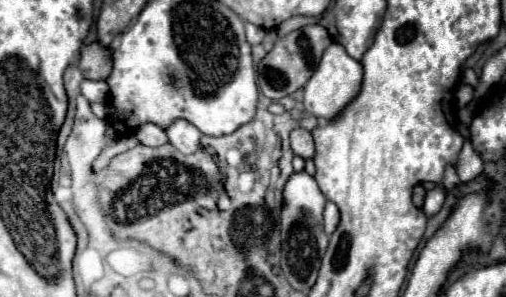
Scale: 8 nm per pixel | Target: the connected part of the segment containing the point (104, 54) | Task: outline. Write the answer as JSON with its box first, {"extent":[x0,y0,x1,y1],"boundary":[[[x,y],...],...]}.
{"extent":[77,42,113,80],"boundary":[[[99,42],[85,44],[81,48],[81,56],[77,60],[77,68],[89,80],[107,78],[111,74],[111,64],[113,64],[111,52],[107,48],[103,48]]]}

